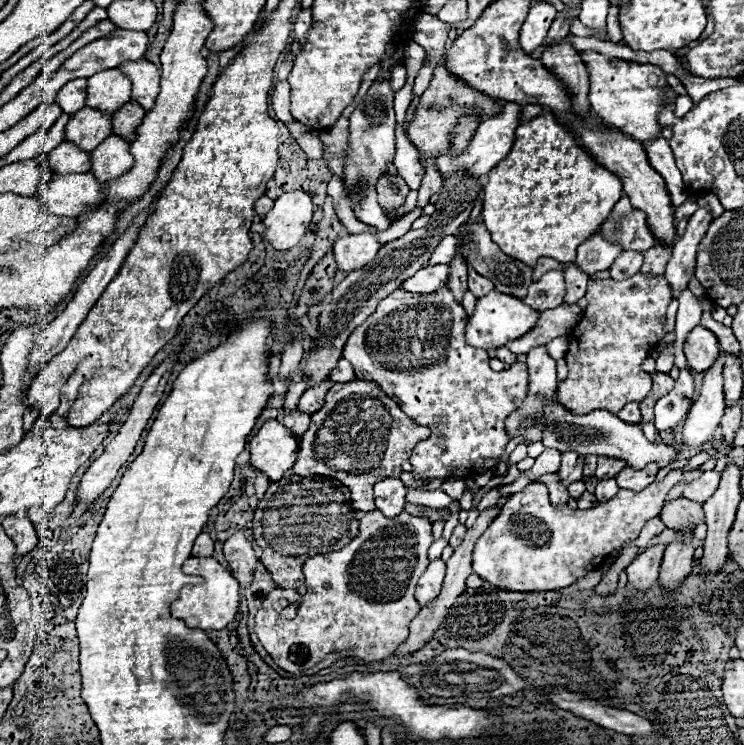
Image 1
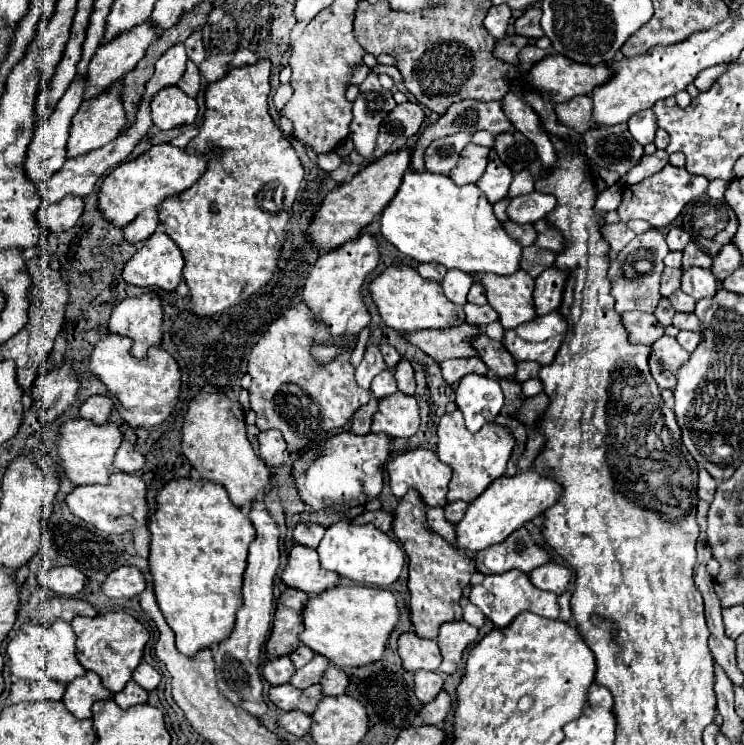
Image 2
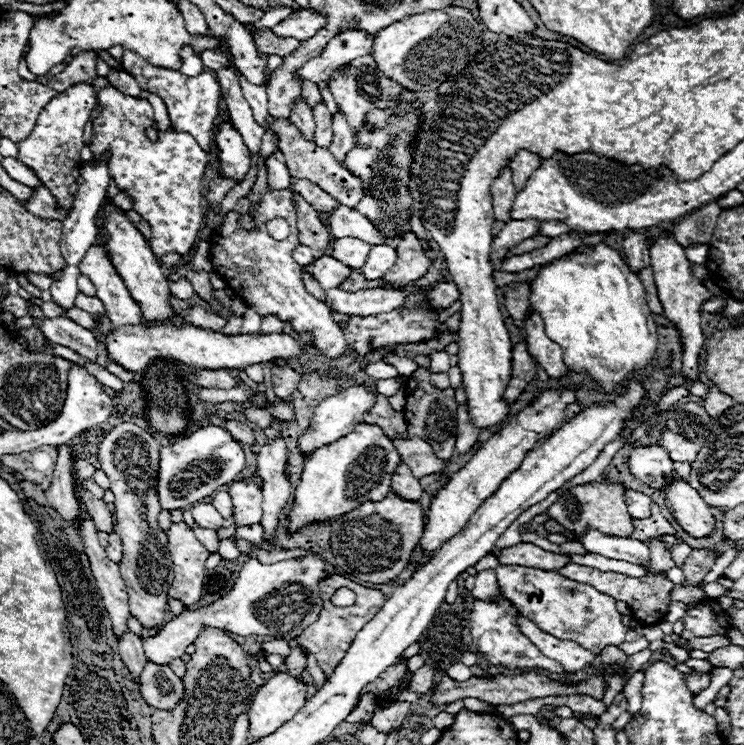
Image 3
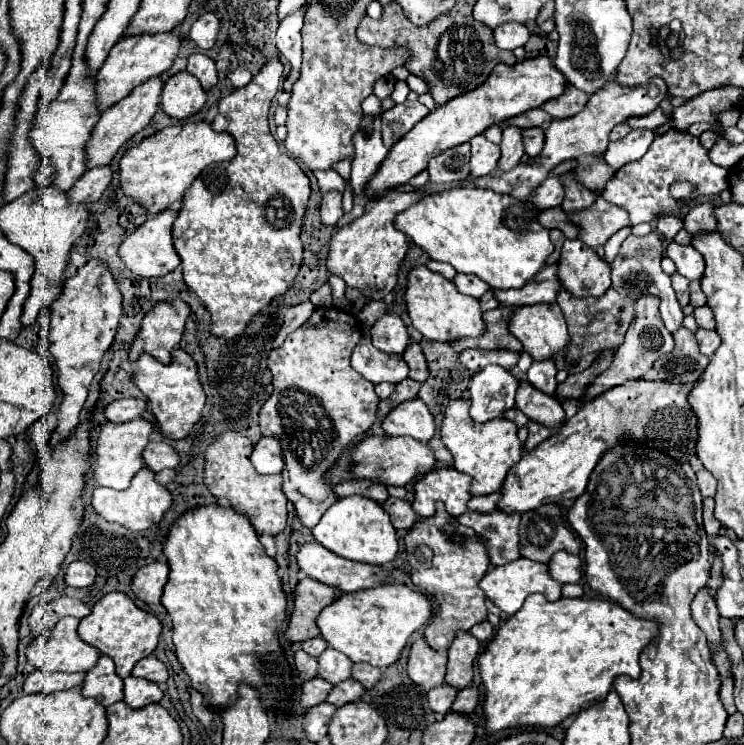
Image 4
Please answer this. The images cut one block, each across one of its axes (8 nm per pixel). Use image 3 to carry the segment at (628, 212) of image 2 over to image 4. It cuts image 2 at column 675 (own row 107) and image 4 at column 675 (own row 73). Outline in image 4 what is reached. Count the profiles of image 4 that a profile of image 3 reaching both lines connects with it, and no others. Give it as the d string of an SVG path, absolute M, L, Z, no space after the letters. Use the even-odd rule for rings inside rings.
M670 128L668 132L656 136L654 144L640 160L624 164L624 168L620 168L614 174L614 178L608 182L608 188L602 194L604 200L622 206L630 212L630 226L640 222L652 222L658 214L674 214L684 206L684 202L678 202L670 196L668 188L672 182L692 182L698 188L698 192L692 198L718 194L728 188L728 170L710 160L710 150L700 144L700 138L692 136L690 132L674 130L676 128Z

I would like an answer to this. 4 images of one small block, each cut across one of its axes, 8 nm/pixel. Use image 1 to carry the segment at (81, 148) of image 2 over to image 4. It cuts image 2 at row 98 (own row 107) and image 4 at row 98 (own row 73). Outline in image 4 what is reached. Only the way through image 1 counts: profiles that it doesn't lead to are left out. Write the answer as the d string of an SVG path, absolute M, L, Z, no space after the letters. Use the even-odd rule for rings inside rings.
M158 32L158 34L136 34L136 36L124 36L108 54L108 60L104 62L104 68L98 72L98 106L100 110L110 108L120 98L128 96L136 86L148 82L154 76L164 74L170 70L170 66L176 60L176 54L182 46L182 38L176 32Z

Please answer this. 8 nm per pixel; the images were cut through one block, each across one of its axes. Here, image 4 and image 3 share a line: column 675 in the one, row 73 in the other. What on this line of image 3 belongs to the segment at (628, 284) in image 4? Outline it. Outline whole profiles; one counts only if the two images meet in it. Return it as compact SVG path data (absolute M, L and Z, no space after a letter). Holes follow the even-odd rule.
M346 30L340 36L336 36L334 40L328 42L326 50L308 60L302 68L296 70L296 78L300 78L302 82L310 80L310 82L326 82L330 78L330 74L340 68L342 64L368 54L372 48L372 40L366 38L366 32L362 30Z

